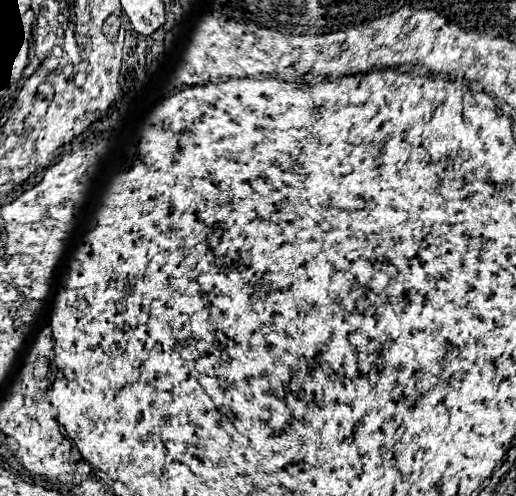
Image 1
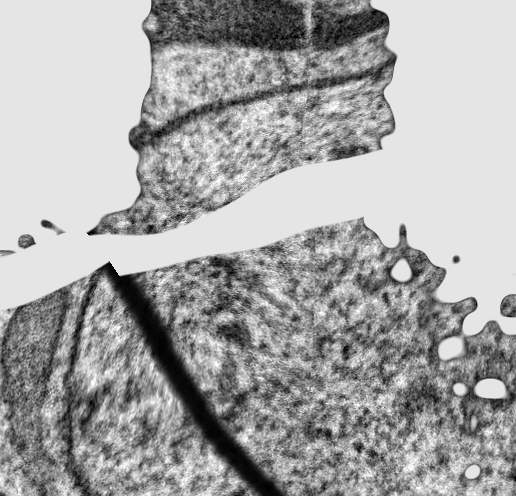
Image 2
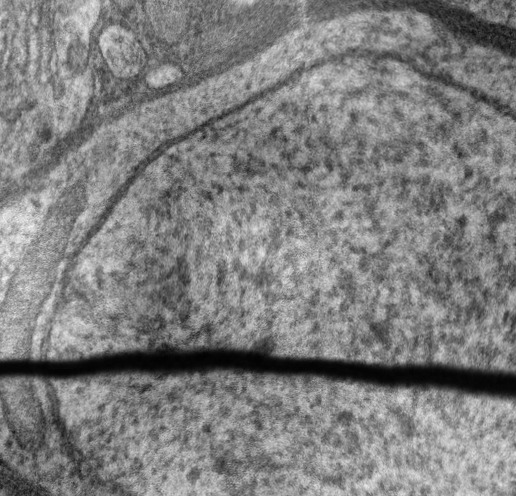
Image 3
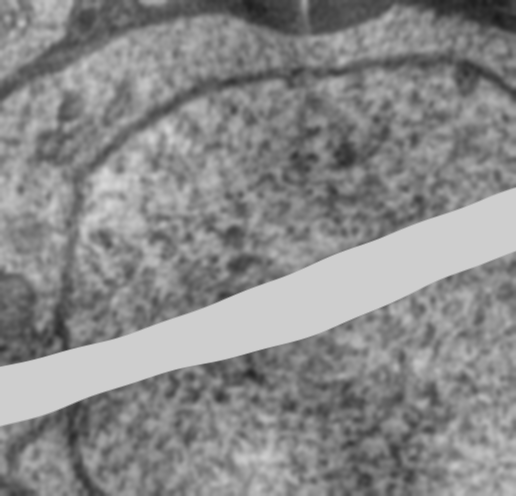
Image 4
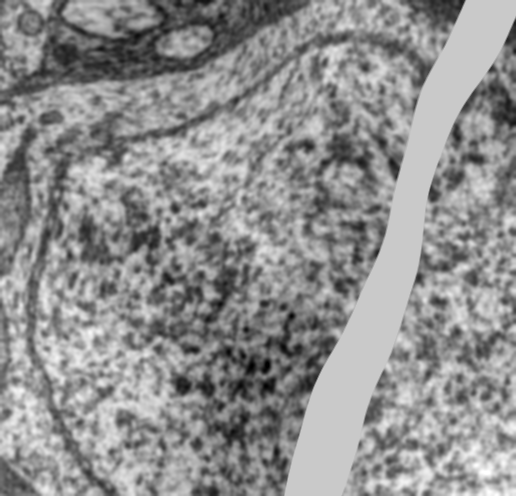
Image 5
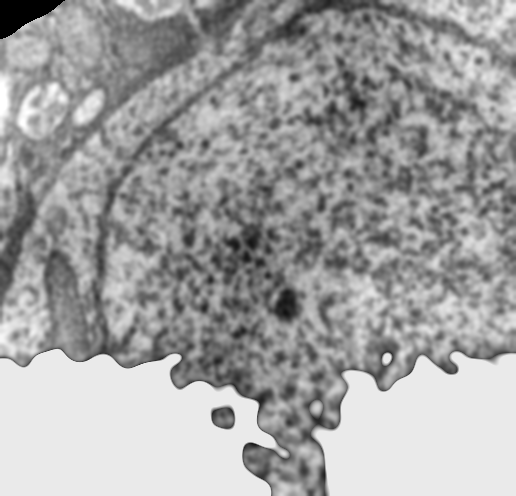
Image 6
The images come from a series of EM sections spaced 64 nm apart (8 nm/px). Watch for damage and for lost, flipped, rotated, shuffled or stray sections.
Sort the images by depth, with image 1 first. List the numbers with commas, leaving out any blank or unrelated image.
1, 4, 5, 2, 6, 3

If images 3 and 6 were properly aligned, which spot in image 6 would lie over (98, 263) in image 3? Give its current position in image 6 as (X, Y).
(120, 315)

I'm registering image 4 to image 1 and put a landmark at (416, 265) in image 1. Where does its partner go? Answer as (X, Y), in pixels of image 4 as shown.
(436, 299)

